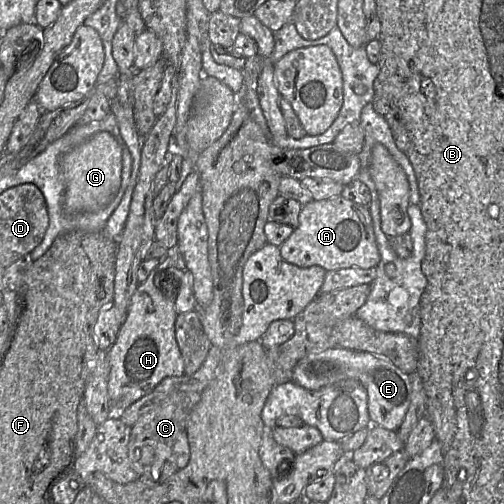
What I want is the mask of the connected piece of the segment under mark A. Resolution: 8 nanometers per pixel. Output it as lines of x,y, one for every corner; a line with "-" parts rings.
341,195
328,200
312,199
303,205
298,226
294,228
291,236
279,246
279,249
282,258
287,263
303,268
320,266
327,272
345,268
376,268
380,262
380,253
368,207
356,204

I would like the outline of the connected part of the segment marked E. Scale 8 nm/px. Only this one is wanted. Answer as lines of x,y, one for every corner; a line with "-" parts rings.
333,347
312,353
301,359
293,370
292,381
308,390
318,390
345,380
358,381
367,392
368,413
372,426
397,431
401,426
412,398
409,374
384,357

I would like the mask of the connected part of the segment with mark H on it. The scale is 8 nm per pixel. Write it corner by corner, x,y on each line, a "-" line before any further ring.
178,245
175,249
169,250
169,253
160,261
160,266
157,270
153,269
147,279
137,287
131,298
117,340
107,350
110,364
108,395
116,412
129,407
140,398
148,395
163,379
185,374
184,359
175,336
175,322
178,315
176,300
180,291
181,278
170,272
160,279
160,276
166,273
165,271
169,268
186,270
184,258
178,251

